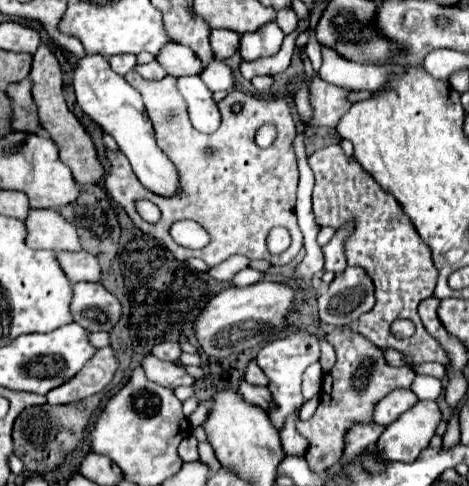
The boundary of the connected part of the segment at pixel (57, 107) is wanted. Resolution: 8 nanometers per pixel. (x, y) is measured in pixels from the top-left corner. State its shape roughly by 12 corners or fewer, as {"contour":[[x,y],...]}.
{"contour":[[47,46],[29,78],[39,124],[77,184],[99,182],[95,146],[65,104],[61,68]]}

